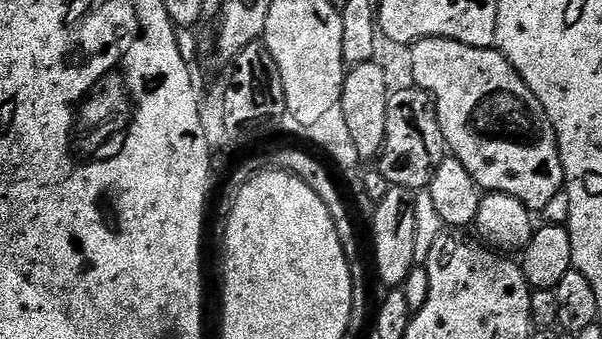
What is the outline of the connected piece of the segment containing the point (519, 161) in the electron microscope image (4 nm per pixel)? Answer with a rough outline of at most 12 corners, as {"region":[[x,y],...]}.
{"region":[[413,42],[416,88],[485,193],[565,185],[557,136],[496,47]]}

